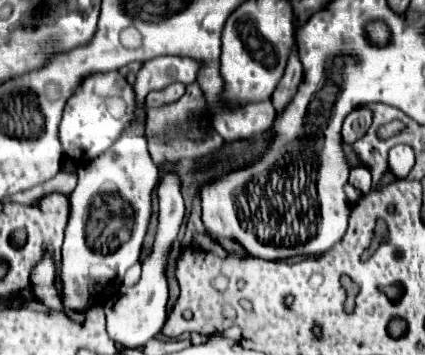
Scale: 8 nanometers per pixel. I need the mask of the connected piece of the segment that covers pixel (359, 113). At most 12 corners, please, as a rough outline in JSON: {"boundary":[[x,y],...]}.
{"boundary":[[354,109],[344,119],[342,141],[352,145],[368,131],[372,111]]}

